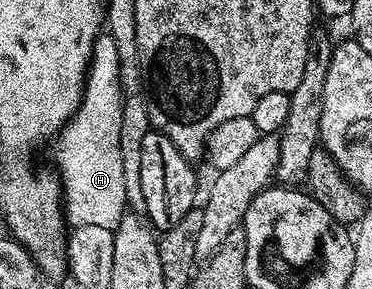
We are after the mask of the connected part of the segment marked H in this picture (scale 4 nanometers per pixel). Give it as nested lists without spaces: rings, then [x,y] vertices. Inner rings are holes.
[[[105,31],[93,44],[81,105],[52,142],[52,164],[61,178],[63,208],[70,226],[91,224],[114,230],[127,212],[123,155],[119,151],[119,131],[123,127],[121,98],[119,51],[115,51],[115,39]]]

